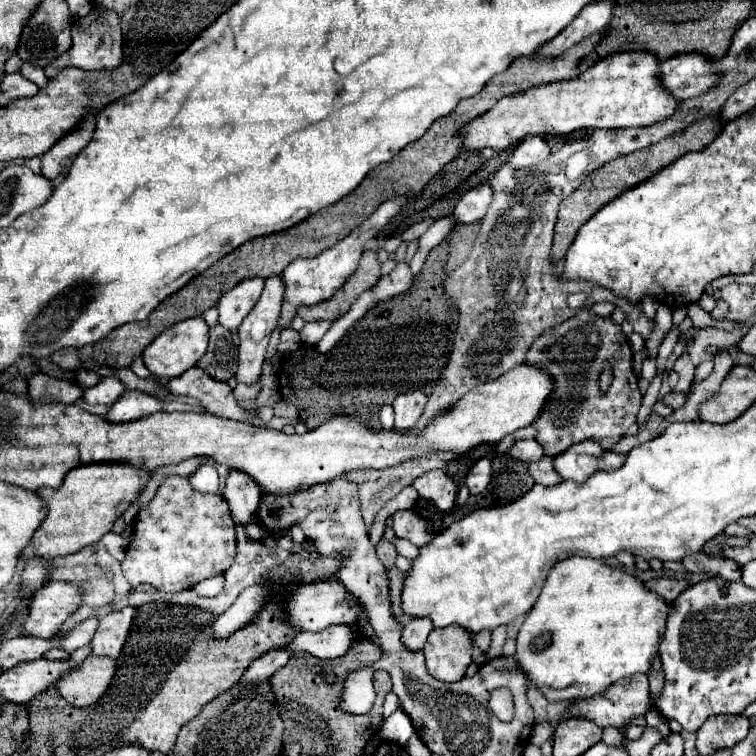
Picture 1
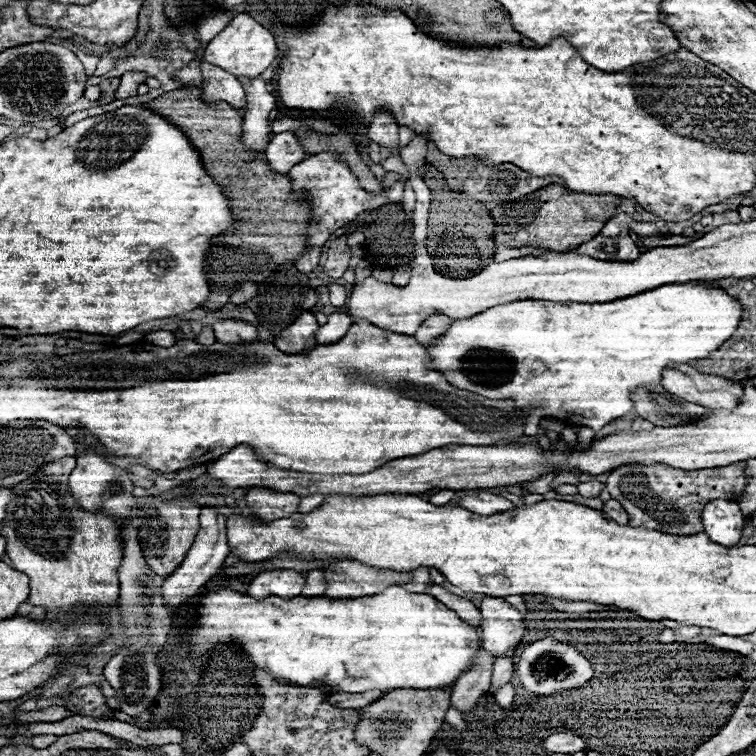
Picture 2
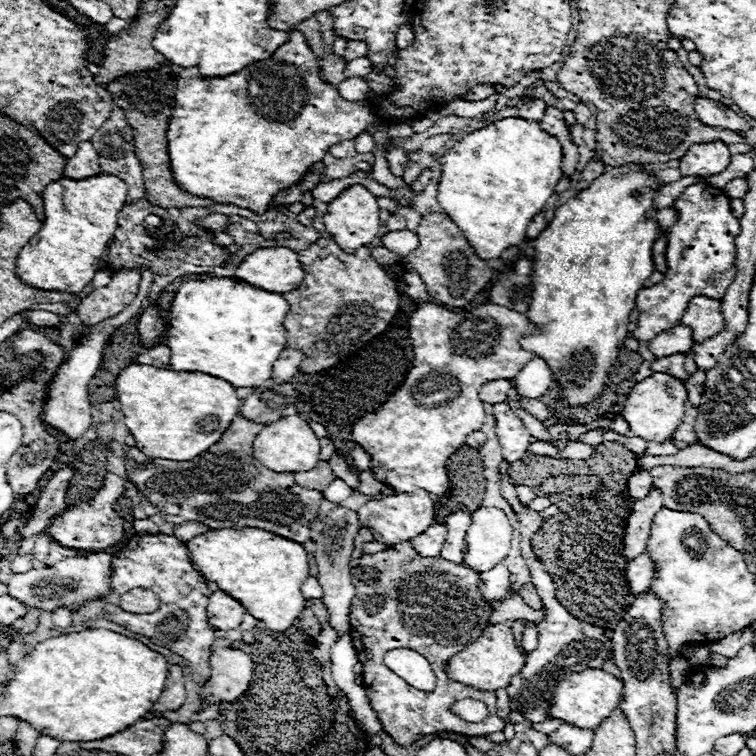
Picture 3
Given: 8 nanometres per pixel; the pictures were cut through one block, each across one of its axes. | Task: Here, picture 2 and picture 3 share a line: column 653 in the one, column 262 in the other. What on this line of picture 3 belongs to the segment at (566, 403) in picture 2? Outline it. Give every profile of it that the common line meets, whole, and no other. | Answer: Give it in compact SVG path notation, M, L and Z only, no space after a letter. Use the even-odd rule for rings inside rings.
M208 278L182 282L176 290L168 316L170 326L166 334L166 346L170 348L170 368L218 376L228 384L234 384L234 388L258 388L270 378L274 360L278 360L280 352L286 346L286 330L282 322L288 310L290 304L282 294L250 286L238 278Z

